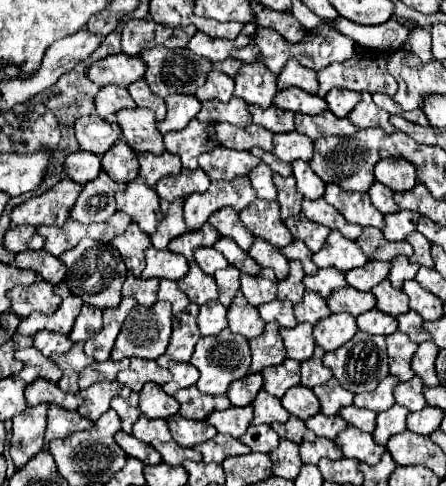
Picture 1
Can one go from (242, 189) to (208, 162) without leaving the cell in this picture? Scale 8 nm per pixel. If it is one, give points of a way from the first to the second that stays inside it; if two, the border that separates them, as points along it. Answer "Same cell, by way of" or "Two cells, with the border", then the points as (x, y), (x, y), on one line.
Two cells, with the border (211, 181), (230, 181), (234, 178), (239, 178), (240, 176), (248, 175)

